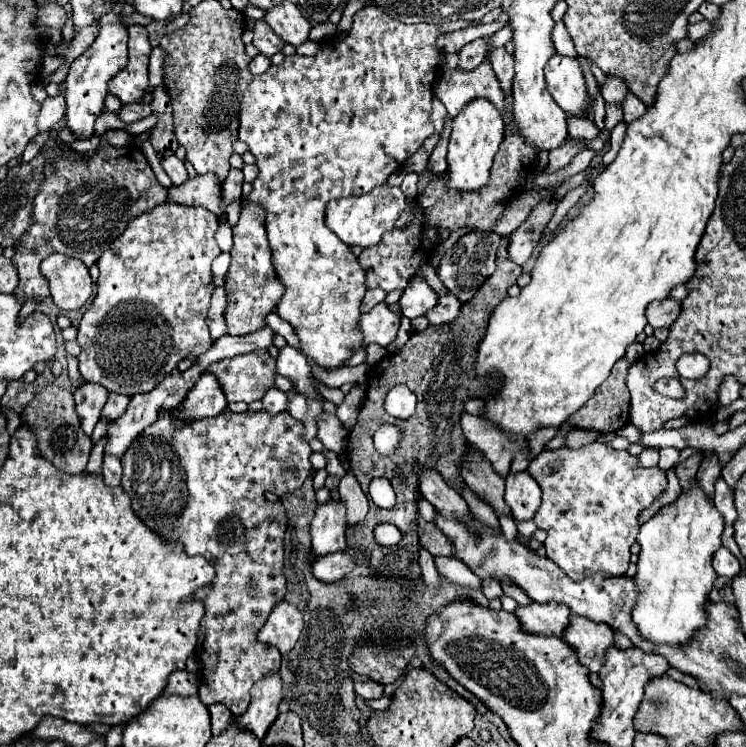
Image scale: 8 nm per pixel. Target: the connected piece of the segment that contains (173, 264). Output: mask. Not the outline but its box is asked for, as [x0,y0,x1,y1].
[76,203,222,397]

